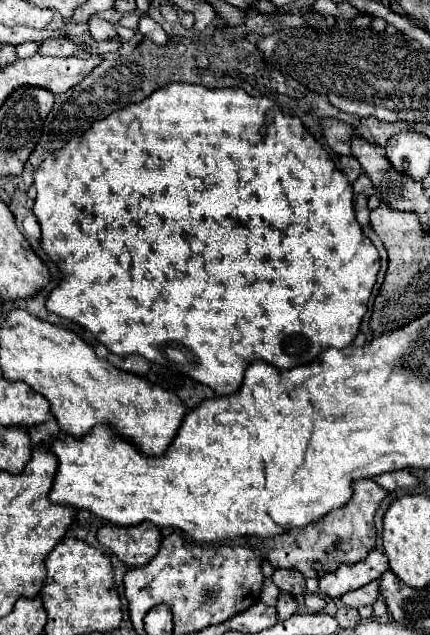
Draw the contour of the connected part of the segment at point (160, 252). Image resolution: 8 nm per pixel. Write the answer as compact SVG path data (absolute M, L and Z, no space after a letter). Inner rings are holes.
M171 83L171 85L165 85L163 89L157 89L155 93L151 93L151 97L147 97L147 101L141 101L141 103L132 103L127 105L127 108L123 108L111 113L111 117L105 117L103 121L97 121L95 125L91 125L91 129L67 143L63 149L51 153L43 163L41 167L35 171L35 187L37 187L37 199L35 199L35 207L33 207L33 213L37 215L39 223L41 223L41 231L43 231L43 237L41 237L41 247L45 249L45 253L59 265L61 273L63 273L63 281L59 283L57 289L51 291L49 299L47 299L47 309L55 315L61 315L61 317L67 317L83 327L87 327L103 345L107 345L107 349L115 355L131 355L131 353L137 353L137 355L143 355L147 357L147 361L151 363L157 363L157 365L163 365L163 367L175 367L179 369L183 375L191 377L193 381L197 383L203 383L207 387L211 387L217 395L231 395L235 391L239 391L241 387L241 381L243 381L243 373L247 369L247 365L251 361L257 361L257 359L263 359L271 365L275 365L277 369L293 369L297 365L305 365L305 363L311 363L313 359L317 359L317 355L329 347L347 347L353 343L353 339L357 337L359 333L359 325L361 325L361 319L367 311L367 301L369 301L369 295L373 291L373 285L375 285L375 279L377 279L377 273L379 273L379 253L375 249L375 245L371 243L369 237L363 235L361 231L361 225L359 221L355 219L355 209L353 209L353 185L347 181L347 177L337 171L337 175L333 175L335 171L335 163L331 159L331 155L323 149L323 145L305 129L303 121L299 117L291 117L291 115L285 115L281 112L280 107L276 102L265 97L251 97L247 95L243 89L209 89L209 87L203 87L203 85L191 85L191 83Z

